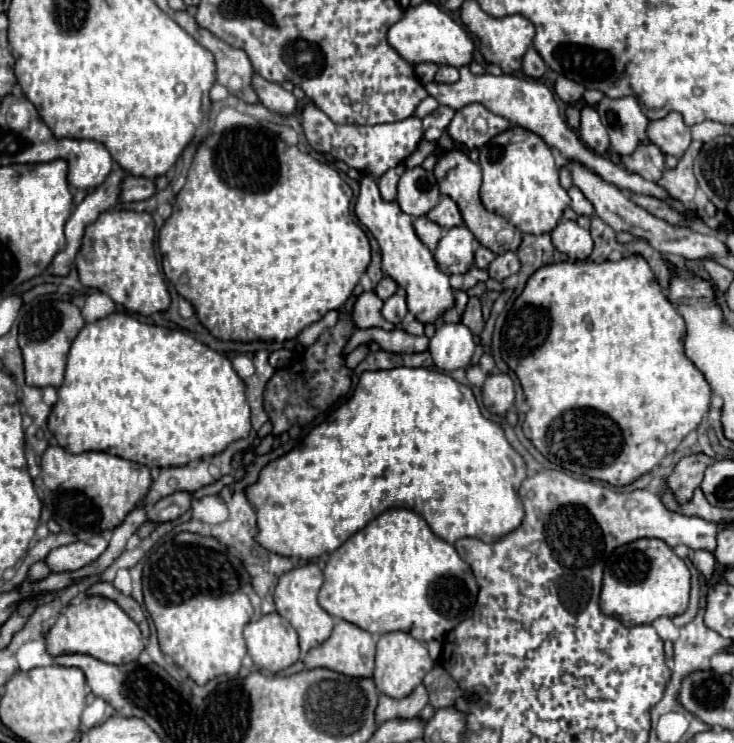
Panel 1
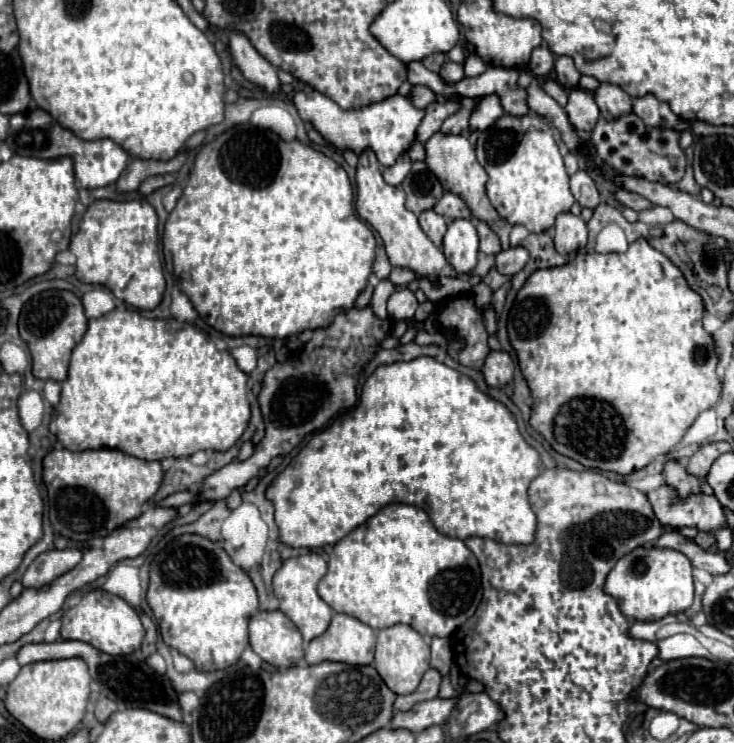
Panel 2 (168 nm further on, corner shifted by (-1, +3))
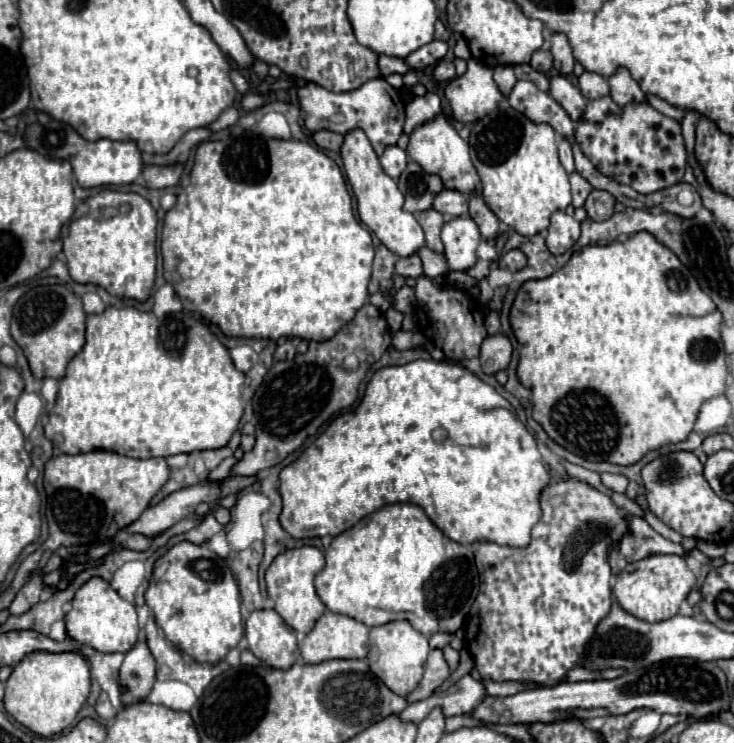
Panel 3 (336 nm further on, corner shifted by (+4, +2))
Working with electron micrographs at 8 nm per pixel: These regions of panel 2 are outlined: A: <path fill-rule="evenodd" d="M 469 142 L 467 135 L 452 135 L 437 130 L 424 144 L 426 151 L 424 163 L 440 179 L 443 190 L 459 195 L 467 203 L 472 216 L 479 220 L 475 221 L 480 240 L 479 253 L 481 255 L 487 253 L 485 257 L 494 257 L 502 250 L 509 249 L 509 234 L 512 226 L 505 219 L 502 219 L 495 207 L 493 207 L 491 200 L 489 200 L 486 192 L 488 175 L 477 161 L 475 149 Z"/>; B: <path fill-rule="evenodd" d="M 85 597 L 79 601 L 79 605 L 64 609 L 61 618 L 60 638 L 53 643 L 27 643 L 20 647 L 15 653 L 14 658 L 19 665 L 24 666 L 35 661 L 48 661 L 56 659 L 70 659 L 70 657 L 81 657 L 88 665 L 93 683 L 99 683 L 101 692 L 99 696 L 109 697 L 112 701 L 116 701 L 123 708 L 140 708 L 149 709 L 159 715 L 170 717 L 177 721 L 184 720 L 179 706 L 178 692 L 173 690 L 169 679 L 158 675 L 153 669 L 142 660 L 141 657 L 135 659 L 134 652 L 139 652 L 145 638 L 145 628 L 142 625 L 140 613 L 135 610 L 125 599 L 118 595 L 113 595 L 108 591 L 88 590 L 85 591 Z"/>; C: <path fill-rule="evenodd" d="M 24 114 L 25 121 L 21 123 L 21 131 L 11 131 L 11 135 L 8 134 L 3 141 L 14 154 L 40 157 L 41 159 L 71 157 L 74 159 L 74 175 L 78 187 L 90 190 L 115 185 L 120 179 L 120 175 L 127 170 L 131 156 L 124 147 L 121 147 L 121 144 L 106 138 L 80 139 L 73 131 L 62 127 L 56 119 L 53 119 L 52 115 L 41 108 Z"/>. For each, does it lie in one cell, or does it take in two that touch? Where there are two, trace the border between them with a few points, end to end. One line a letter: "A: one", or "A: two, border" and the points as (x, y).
A: two, border (479, 220), (482, 220), (498, 237), (502, 249)
B: two, border (60, 638), (82, 640), (108, 654), (130, 653), (132, 655)
C: one

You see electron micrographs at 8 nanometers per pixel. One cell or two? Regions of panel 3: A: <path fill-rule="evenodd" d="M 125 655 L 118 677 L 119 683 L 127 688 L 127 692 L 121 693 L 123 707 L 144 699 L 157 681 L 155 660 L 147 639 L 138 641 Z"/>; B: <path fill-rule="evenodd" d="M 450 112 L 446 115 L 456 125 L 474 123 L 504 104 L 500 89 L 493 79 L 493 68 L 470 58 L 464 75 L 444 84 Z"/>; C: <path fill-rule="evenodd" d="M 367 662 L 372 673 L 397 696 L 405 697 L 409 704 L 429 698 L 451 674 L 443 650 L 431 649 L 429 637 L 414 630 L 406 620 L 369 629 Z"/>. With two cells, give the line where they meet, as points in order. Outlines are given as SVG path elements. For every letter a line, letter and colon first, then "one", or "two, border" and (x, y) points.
A: one
B: one
C: two, border (430, 648), (420, 680), (415, 688), (404, 696)

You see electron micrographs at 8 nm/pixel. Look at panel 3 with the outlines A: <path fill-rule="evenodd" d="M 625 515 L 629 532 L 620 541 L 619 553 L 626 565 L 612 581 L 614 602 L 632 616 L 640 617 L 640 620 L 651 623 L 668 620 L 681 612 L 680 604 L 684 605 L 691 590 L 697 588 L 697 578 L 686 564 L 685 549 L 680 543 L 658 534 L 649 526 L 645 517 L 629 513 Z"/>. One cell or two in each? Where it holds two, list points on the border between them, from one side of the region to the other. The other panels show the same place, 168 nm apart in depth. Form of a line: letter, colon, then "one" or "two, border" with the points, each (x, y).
A: two, border (684, 557), (670, 553), (654, 553), (626, 563)

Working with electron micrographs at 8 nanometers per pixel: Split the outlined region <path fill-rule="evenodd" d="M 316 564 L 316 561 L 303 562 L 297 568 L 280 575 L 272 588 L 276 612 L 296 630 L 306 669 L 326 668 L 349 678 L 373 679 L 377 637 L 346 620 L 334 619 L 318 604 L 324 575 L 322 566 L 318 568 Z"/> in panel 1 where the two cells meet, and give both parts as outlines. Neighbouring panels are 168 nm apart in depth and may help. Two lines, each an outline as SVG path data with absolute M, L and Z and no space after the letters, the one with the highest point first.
M316 561L303 562L297 568L280 575L272 588L276 612L280 614L280 617L288 620L292 628L296 630L302 658L308 650L320 646L330 638L336 623L336 619L318 604L318 593L324 582L324 575L322 566L319 565L318 568L316 564L318 564Z
M336 620L332 634L326 642L308 650L302 658L306 669L326 668L345 674L349 678L371 678L375 670L377 637L346 620Z

